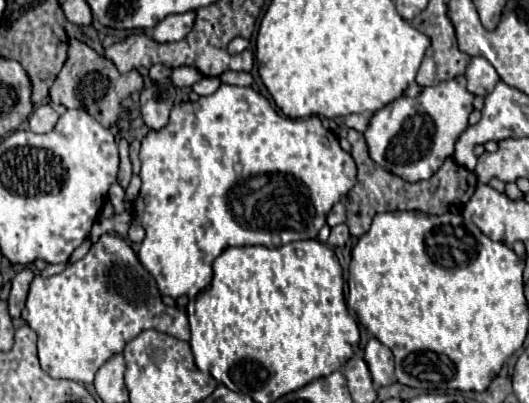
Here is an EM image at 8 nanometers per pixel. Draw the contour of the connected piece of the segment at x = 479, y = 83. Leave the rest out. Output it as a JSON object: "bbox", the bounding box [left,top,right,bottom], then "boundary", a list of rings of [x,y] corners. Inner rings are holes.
{"bbox":[466,56,500,96],"boundary":[[[476,56],[470,60],[470,64],[466,68],[466,80],[468,80],[468,90],[474,96],[486,96],[494,90],[500,76],[486,58]]]}

